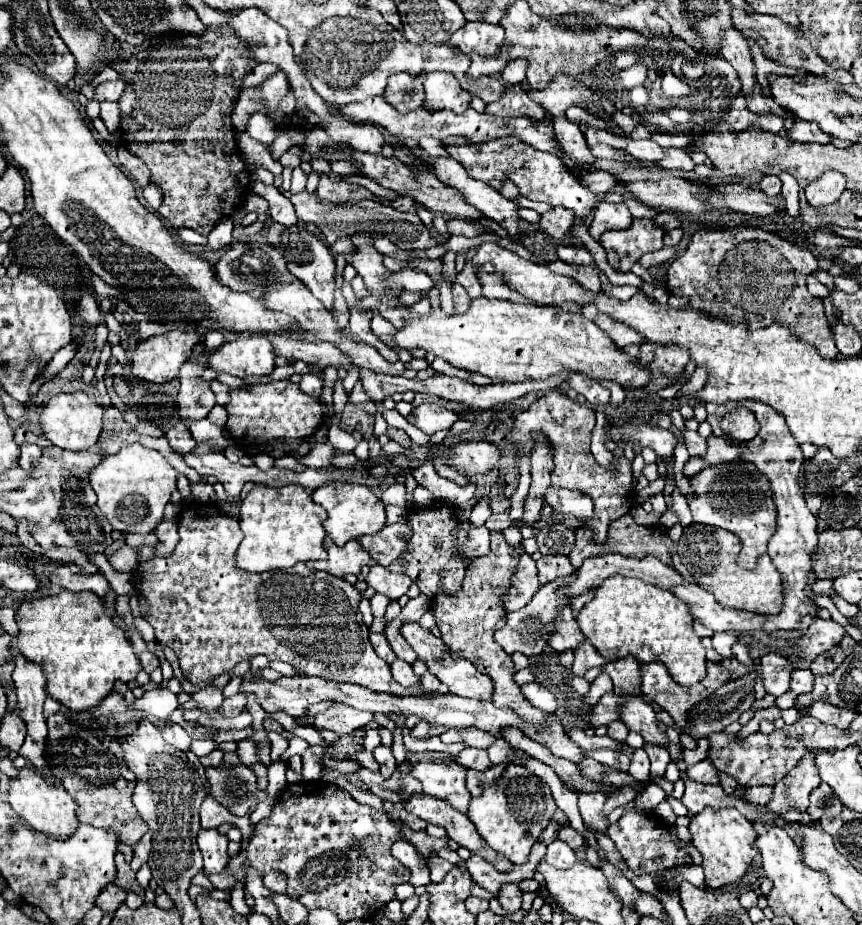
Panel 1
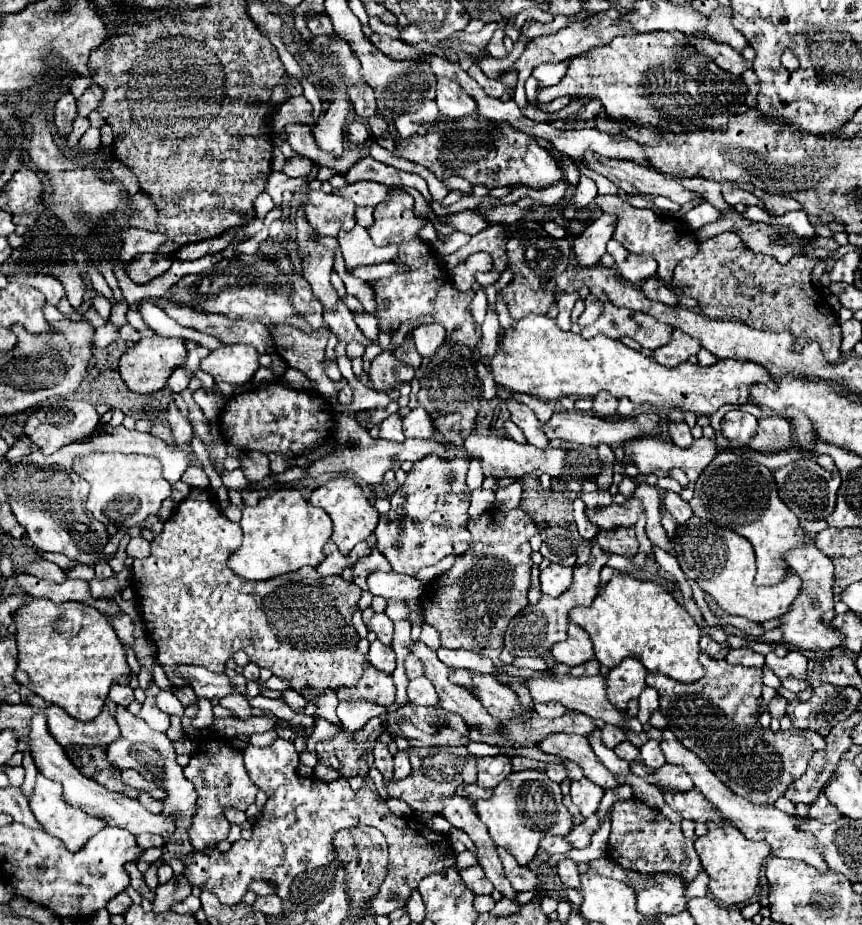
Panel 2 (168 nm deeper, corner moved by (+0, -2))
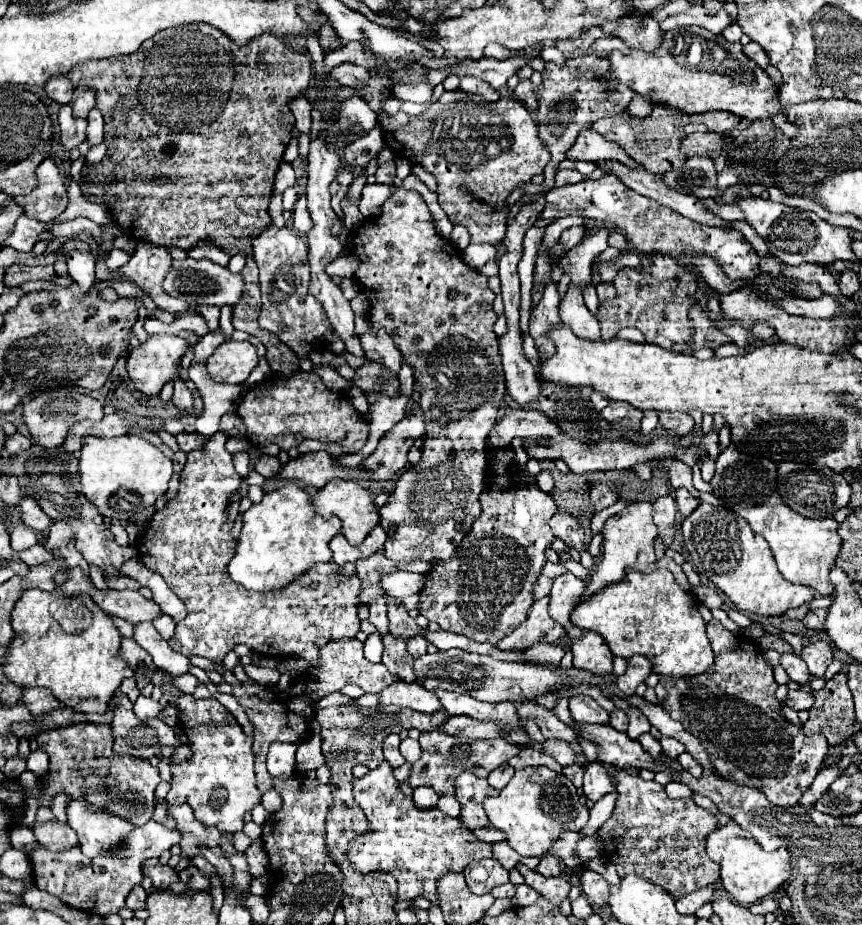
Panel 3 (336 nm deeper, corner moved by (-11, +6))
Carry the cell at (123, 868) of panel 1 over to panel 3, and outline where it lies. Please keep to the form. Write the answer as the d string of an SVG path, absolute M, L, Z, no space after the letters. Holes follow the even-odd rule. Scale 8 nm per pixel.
M155 865L155 867L145 867L143 875L153 881L153 887L157 891L167 891L171 883L175 883L179 877L169 865Z

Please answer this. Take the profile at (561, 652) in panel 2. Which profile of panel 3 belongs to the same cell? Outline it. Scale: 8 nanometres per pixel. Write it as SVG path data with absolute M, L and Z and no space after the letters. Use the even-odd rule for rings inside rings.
M583 631L581 637L571 641L573 665L591 673L613 671L613 655L605 639L595 631Z

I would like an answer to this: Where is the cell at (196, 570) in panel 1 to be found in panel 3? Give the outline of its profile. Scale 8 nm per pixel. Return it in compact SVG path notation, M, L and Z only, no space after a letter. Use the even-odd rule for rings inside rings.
M217 431L203 449L191 451L187 455L187 463L181 471L181 485L179 493L173 501L165 505L161 513L155 513L153 519L149 521L147 529L137 541L139 549L139 559L141 563L159 573L165 583L171 587L171 591L185 603L187 607L187 617L177 623L175 635L169 639L169 645L175 651L181 651L187 657L207 657L213 661L223 661L223 657L237 645L245 643L251 651L263 655L263 657L273 657L273 659L287 659L287 657L301 657L305 659L311 667L319 665L319 655L321 647L317 645L317 639L325 637L329 641L339 641L343 637L353 639L359 631L359 615L357 609L361 605L359 593L361 593L361 579L357 575L347 577L339 573L339 565L329 561L329 563L319 563L317 567L311 567L309 571L297 575L293 583L273 589L267 593L259 591L249 591L241 585L237 585L229 573L227 573L227 561L233 559L235 549L237 549L237 539L233 539L231 531L225 531L223 525L229 521L227 505L229 505L229 495L239 489L241 477L233 469L233 455L225 449L229 435L223 431Z

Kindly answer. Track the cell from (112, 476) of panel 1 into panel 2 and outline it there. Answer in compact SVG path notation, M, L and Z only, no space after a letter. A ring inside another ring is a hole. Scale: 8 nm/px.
M88 453L84 457L76 457L72 467L92 487L86 509L104 525L140 525L148 515L156 515L162 501L172 493L170 483L162 477L162 463L150 455Z

